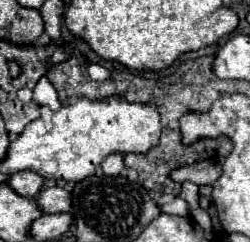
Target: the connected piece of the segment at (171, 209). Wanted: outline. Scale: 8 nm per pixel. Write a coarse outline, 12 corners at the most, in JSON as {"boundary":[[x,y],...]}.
{"boundary":[[181,197],[159,205],[161,213],[189,215],[187,203]]}

